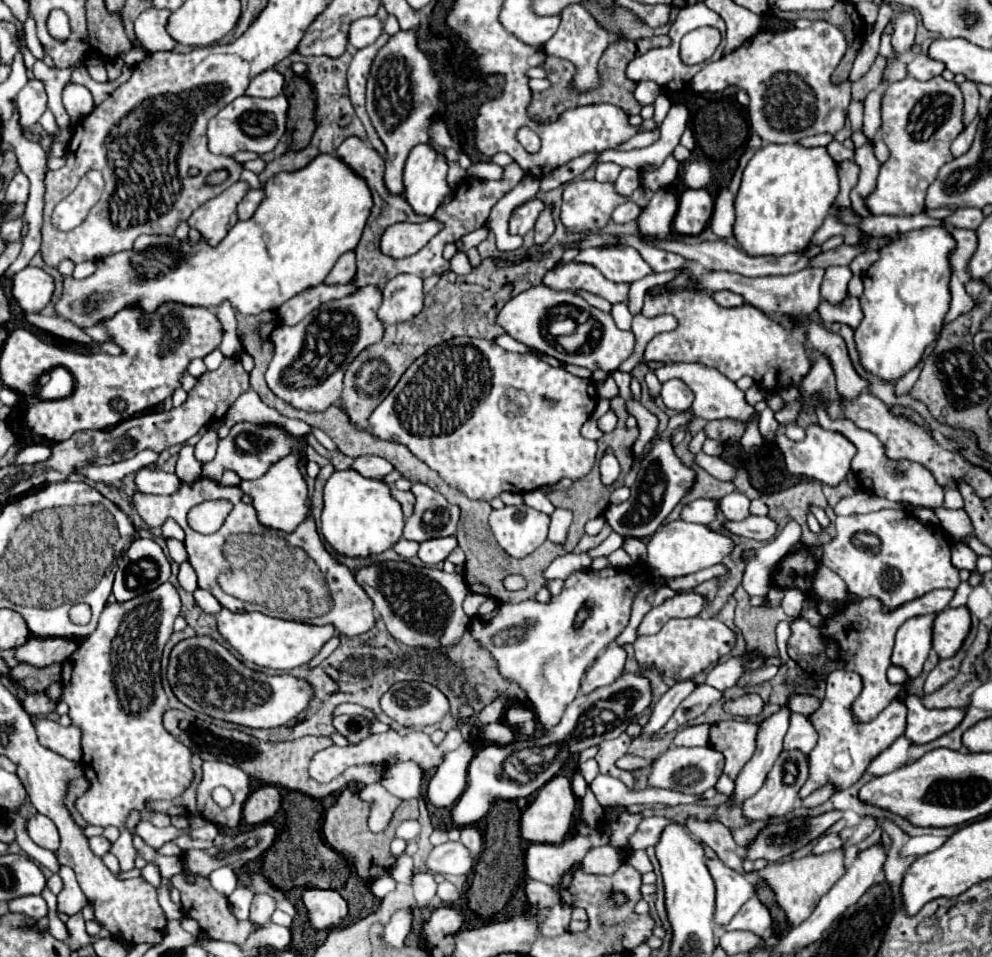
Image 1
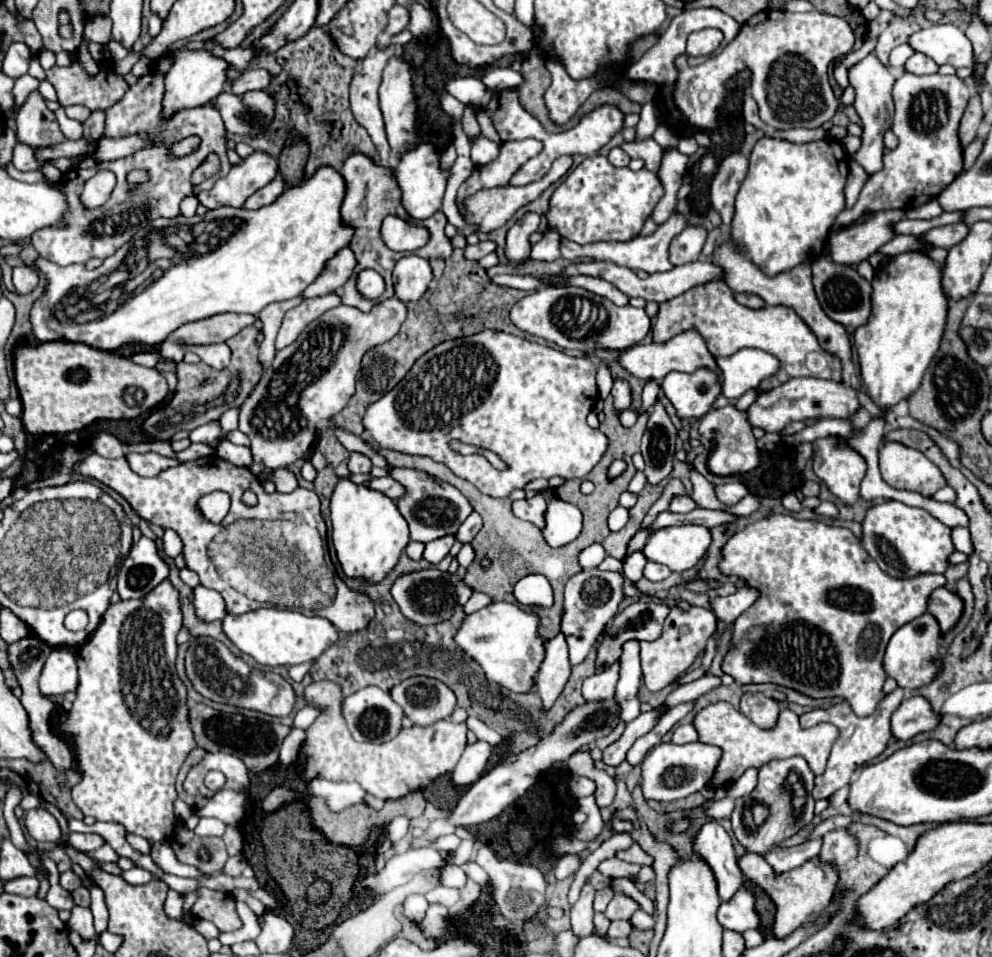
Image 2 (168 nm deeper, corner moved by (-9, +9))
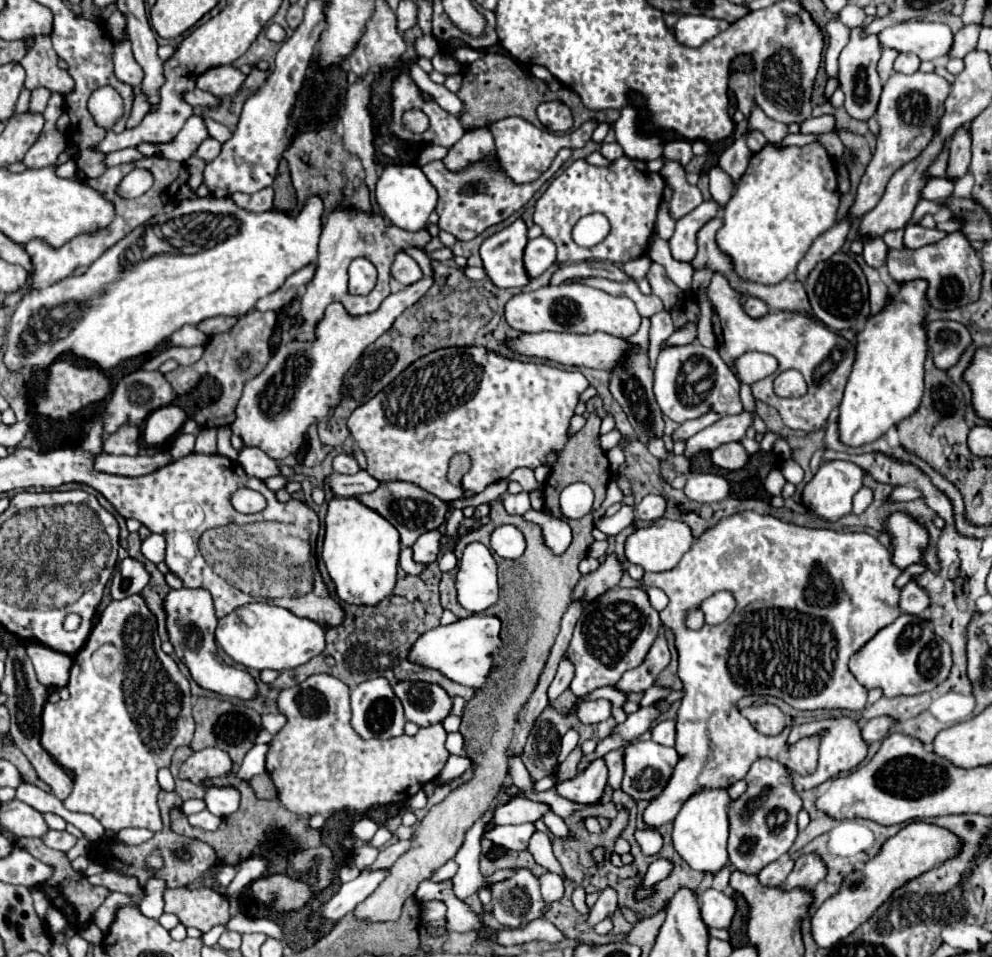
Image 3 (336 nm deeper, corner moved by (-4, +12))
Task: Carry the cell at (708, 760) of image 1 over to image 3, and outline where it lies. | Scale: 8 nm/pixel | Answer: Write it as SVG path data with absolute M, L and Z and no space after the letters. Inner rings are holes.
M631 741L623 751L623 785L621 789L635 801L651 801L671 777L671 767L679 761L673 747L663 747L655 741Z

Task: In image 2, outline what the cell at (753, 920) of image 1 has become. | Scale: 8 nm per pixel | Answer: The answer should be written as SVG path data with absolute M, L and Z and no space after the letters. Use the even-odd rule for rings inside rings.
M744 888L740 890L740 894L736 894L736 898L732 898L732 902L722 902L718 910L718 922L722 924L722 928L736 932L758 928L760 914L754 908L752 892Z

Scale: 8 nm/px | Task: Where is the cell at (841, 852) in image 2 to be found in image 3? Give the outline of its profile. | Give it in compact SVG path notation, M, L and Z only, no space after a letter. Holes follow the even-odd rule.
M801 855L795 861L795 867L789 873L789 877L783 881L781 889L783 891L791 891L795 887L811 889L815 887L815 883L823 879L823 875L827 875L827 869L823 867L823 863L819 863L817 855Z

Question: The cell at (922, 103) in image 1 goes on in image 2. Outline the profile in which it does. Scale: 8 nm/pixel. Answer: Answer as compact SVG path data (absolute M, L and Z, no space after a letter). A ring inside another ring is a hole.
M904 72L892 88L892 98L896 106L892 132L900 142L884 154L884 168L868 178L854 208L844 210L840 218L836 218L834 228L844 228L866 212L918 208L948 188L964 168L958 124L970 90L958 76L916 76Z

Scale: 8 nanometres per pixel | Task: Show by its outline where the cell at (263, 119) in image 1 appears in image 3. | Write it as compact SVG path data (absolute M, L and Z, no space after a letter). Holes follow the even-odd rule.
M191 89L183 93L183 99L191 105L191 107L215 107L219 101L215 95L207 93L207 91L199 91L199 89Z

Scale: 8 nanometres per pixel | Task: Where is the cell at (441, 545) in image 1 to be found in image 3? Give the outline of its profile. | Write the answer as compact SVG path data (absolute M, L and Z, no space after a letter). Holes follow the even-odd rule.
M427 531L423 533L415 545L413 545L413 559L417 563L433 563L439 555L439 533L437 531Z

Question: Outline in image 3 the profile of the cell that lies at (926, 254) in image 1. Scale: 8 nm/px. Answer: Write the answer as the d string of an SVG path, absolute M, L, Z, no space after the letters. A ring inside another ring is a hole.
M923 281L899 287L903 301L893 301L881 313L871 315L863 331L857 333L859 355L839 405L839 441L843 445L861 447L873 443L919 409L923 395L923 363L927 357L927 339L923 339L925 291L927 283Z

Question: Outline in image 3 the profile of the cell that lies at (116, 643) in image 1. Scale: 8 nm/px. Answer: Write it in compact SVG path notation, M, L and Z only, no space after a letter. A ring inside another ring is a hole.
M131 595L131 597L125 597L121 601L111 601L107 605L107 609L103 611L99 623L93 627L87 643L83 645L83 649L75 655L75 661L71 667L71 679L69 679L69 685L67 685L71 697L69 701L59 701L59 703L47 703L45 709L43 709L43 715L41 715L41 721L43 721L43 729L41 729L41 745L43 749L61 765L65 767L71 777L73 777L73 791L71 795L63 801L63 805L69 809L69 811L75 811L75 813L89 813L93 815L107 831L121 831L125 827L145 827L145 829L151 829L151 831L159 831L161 827L161 815L159 815L159 807L157 807L157 793L159 793L159 783L157 783L157 771L159 767L169 767L171 763L171 755L177 747L181 745L189 745L191 743L191 737L193 737L193 731L195 731L195 725L193 725L193 717L191 717L191 689L189 689L189 681L187 677L179 671L177 663L165 655L161 651L161 639L157 635L157 625L155 625L155 617L149 613L145 601L139 597L139 595ZM103 643L113 643L117 645L119 649L125 651L125 657L127 657L127 663L125 663L125 669L123 671L117 671L109 677L103 677L99 673L93 671L93 665L91 665L91 653L95 649L99 649Z

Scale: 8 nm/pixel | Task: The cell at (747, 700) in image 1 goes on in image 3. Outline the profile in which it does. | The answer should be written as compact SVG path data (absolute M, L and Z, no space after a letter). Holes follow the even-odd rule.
M759 705L759 707L747 707L741 711L751 723L753 727L763 733L763 735L779 735L785 725L787 725L787 717L785 713L775 707L775 705Z

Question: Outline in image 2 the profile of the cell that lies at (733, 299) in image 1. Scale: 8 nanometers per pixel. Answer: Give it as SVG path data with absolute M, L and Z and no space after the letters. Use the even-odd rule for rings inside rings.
M734 294L734 296L744 306L750 306L750 308L762 308L764 306L764 300L756 294Z

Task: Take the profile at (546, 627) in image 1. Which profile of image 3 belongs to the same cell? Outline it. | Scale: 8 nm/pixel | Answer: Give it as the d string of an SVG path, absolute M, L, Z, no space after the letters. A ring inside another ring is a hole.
M473 615L469 619L455 621L453 625L447 625L447 627L439 625L417 637L417 641L407 651L407 661L425 669L437 669L455 683L461 683L467 687L479 687L479 683L487 679L493 653L501 643L499 629L501 629L501 621L489 615L487 617Z

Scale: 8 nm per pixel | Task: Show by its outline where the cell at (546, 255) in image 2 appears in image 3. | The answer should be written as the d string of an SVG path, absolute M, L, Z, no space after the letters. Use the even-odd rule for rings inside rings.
M547 237L531 239L525 247L523 263L529 279L537 279L555 263L555 243L551 243Z

